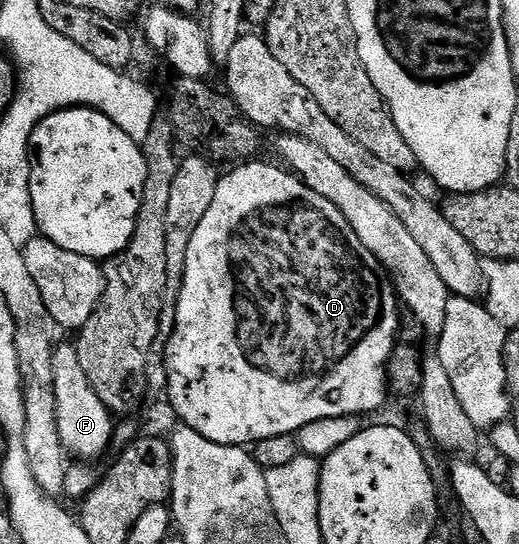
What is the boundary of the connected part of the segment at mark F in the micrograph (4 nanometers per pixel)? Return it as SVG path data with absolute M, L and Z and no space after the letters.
M59 343L54 350L54 388L52 395L56 398L56 418L58 419L59 438L67 453L75 452L78 456L98 456L110 444L114 436L114 424L110 409L100 402L96 390L80 366L78 349L73 343Z

